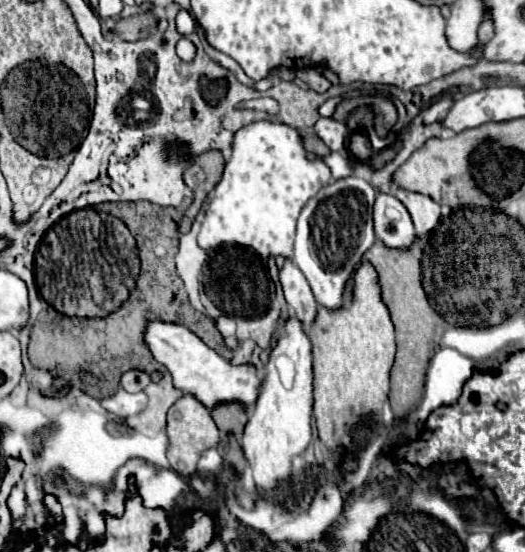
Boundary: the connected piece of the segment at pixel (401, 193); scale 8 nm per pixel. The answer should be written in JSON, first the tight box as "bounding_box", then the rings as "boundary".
{"bounding_box":[392,186,440,236],"boundary":[[[398,186],[392,188],[392,194],[408,208],[418,236],[428,234],[440,222],[440,204],[434,202],[430,196],[424,196],[418,192],[408,192]]]}

